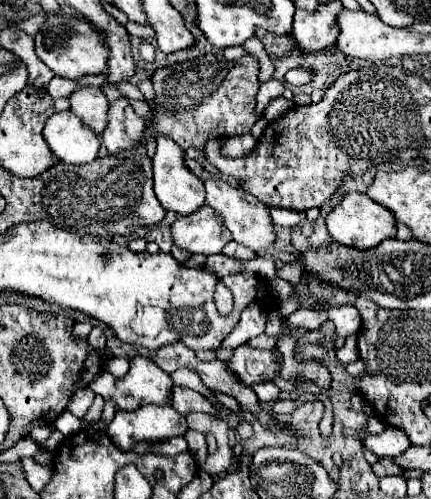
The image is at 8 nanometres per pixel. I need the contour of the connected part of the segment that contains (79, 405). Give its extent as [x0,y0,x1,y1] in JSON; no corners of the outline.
[66,387,94,419]

